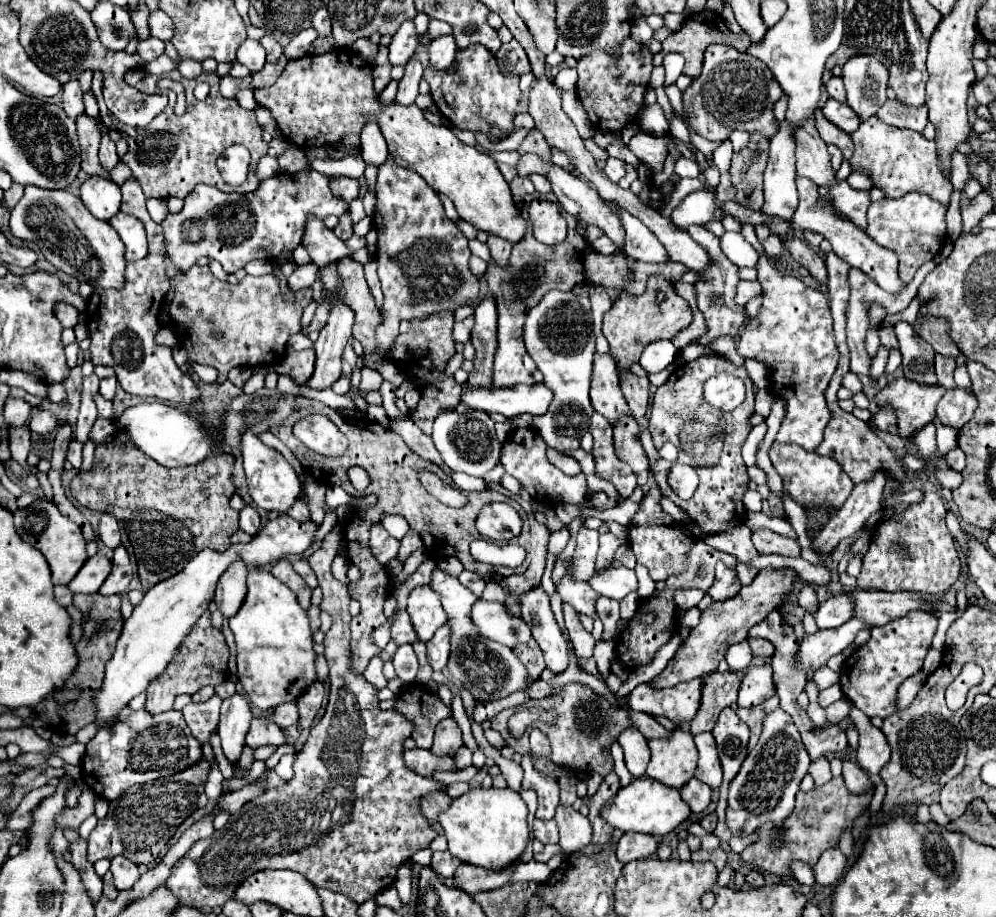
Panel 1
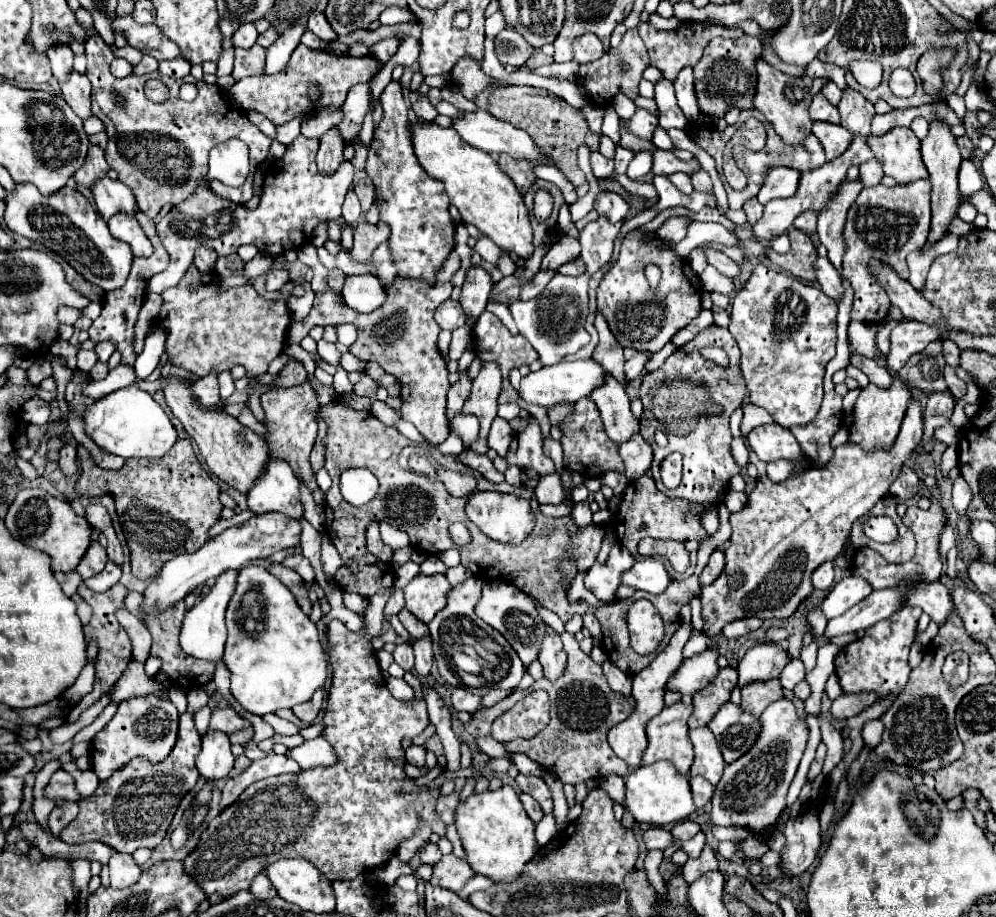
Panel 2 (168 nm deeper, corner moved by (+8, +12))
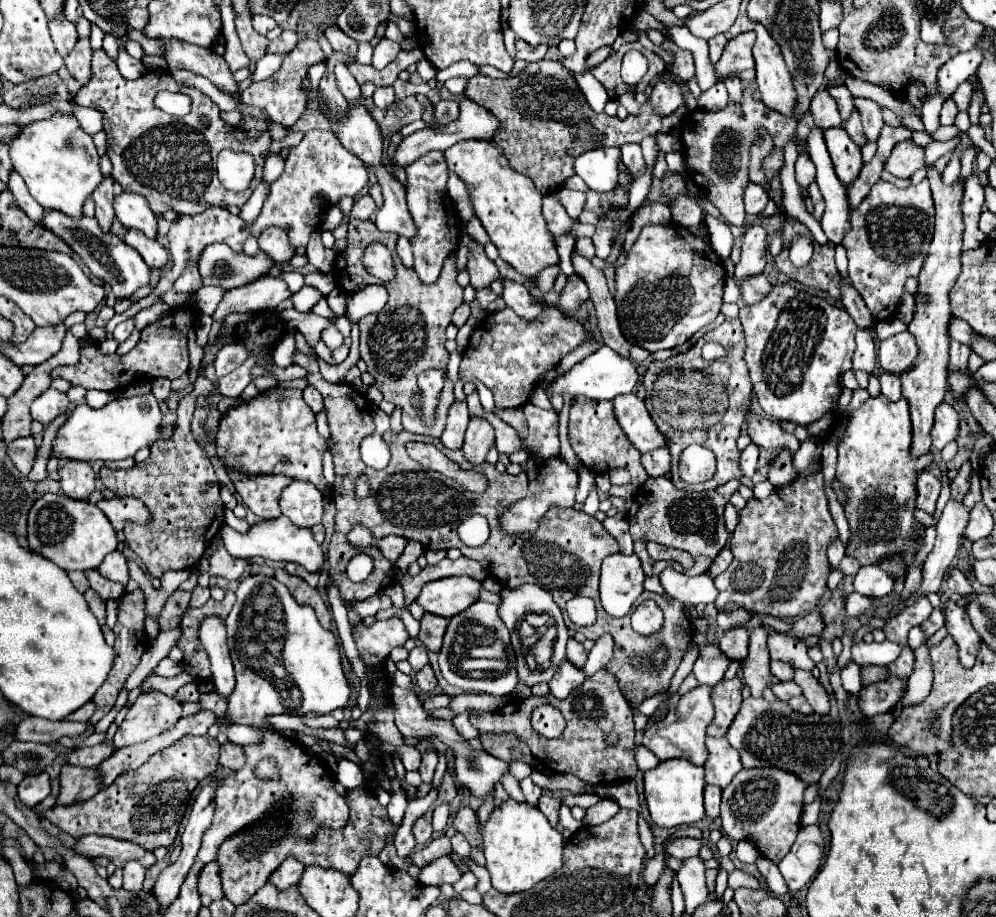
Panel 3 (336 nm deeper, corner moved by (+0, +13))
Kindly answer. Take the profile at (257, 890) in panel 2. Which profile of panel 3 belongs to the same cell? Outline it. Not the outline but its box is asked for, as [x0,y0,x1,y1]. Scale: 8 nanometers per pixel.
[268,858,304,890]

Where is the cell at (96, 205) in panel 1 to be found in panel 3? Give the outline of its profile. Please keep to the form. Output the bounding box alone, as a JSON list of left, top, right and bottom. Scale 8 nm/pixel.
[114,192,156,238]

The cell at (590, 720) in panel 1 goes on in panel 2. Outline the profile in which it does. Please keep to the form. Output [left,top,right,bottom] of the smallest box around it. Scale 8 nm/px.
[464,633,630,785]

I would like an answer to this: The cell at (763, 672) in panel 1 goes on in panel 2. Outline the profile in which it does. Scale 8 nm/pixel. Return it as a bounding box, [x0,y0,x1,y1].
[738,643,792,687]

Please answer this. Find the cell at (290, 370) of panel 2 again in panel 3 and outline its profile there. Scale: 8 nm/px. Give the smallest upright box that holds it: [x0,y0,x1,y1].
[304,386,322,412]

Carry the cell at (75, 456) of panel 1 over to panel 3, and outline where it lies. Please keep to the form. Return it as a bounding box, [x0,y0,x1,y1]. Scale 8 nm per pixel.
[58,460,96,500]

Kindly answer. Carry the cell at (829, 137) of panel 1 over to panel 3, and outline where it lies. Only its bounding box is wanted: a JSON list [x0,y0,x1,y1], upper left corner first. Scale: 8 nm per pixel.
[824,128,862,184]

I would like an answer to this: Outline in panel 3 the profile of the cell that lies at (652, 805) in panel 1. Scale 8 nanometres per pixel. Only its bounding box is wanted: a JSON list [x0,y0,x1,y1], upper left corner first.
[644,758,704,828]

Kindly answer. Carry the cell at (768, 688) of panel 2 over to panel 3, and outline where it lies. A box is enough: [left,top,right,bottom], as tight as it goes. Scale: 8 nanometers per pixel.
[742,628,772,698]

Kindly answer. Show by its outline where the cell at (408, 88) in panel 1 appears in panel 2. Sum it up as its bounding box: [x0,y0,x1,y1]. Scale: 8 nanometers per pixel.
[366,81,456,281]

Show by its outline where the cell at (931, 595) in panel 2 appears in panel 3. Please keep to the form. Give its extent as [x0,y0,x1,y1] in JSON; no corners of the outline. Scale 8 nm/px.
[944,600,980,670]

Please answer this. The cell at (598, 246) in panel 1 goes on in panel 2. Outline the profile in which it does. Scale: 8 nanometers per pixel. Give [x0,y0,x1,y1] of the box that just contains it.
[656,221,738,257]

